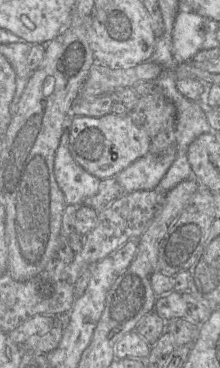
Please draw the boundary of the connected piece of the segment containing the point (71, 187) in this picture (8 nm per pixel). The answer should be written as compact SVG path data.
M68 133L61 137L54 160L54 174L67 205L82 205L99 190L101 180L83 169L71 156Z

